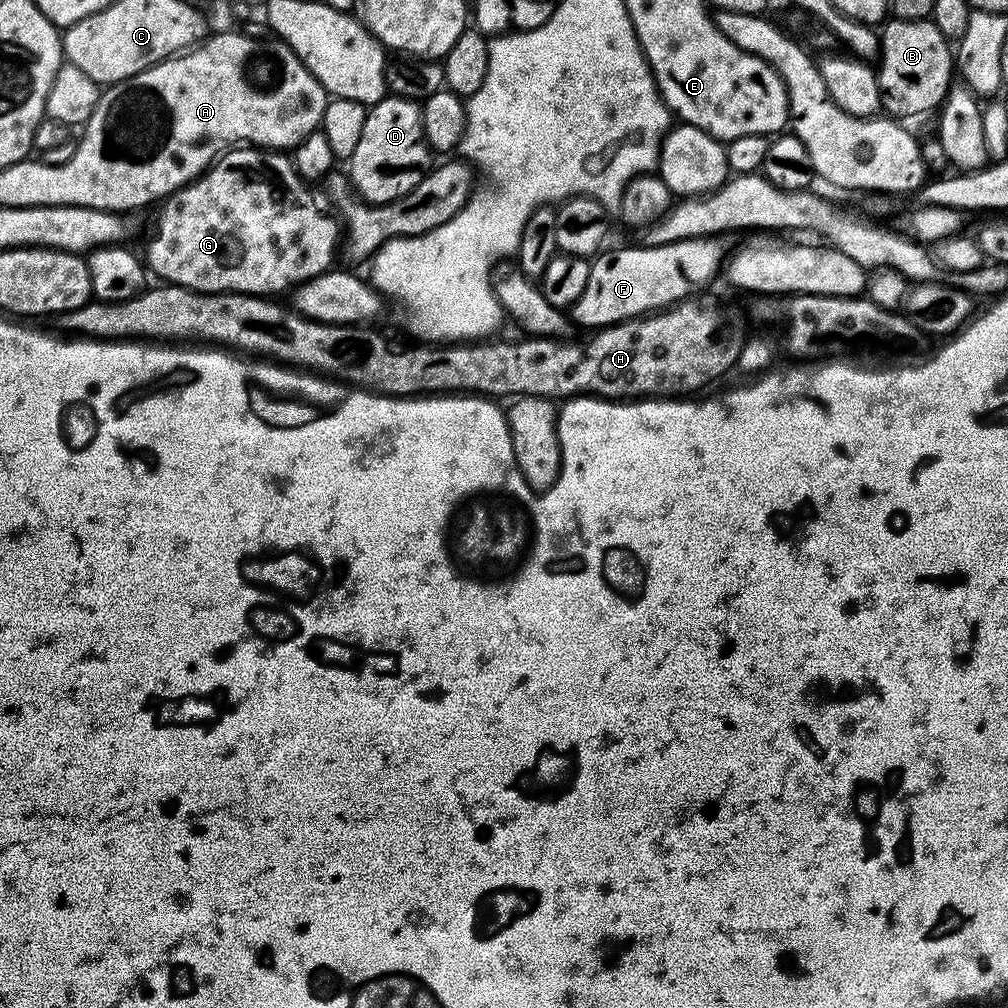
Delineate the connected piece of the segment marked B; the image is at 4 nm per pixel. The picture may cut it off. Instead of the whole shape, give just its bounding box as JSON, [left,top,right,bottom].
[878,18,954,118]

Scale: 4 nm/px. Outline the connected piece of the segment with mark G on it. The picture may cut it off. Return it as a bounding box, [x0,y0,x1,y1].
[146,146,340,298]

